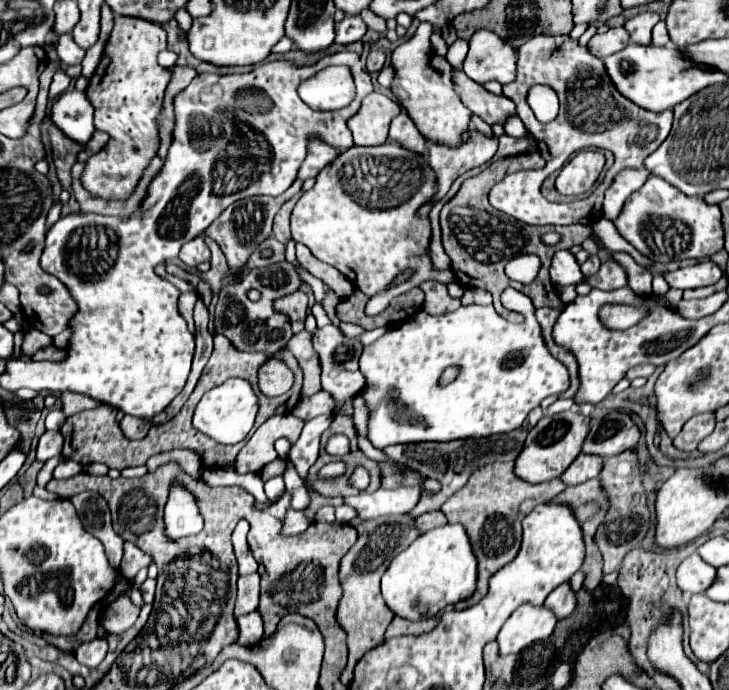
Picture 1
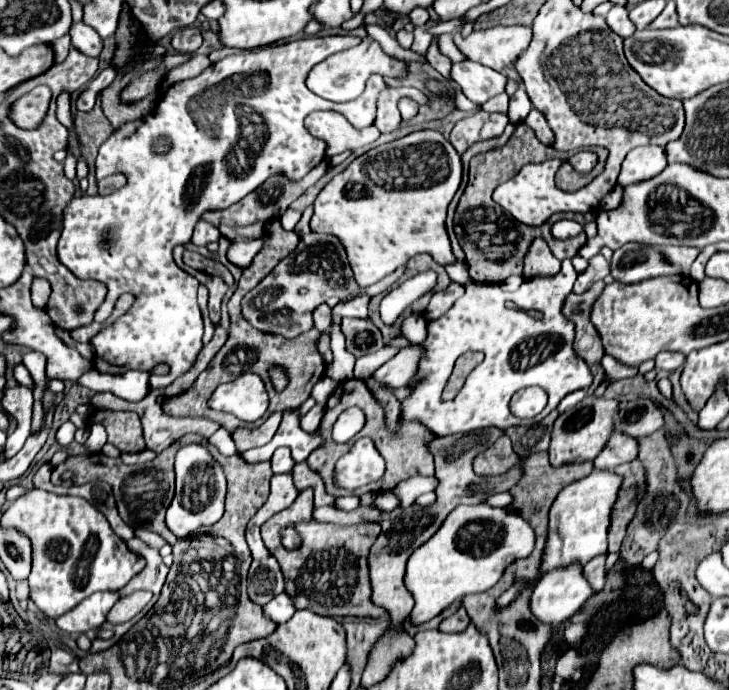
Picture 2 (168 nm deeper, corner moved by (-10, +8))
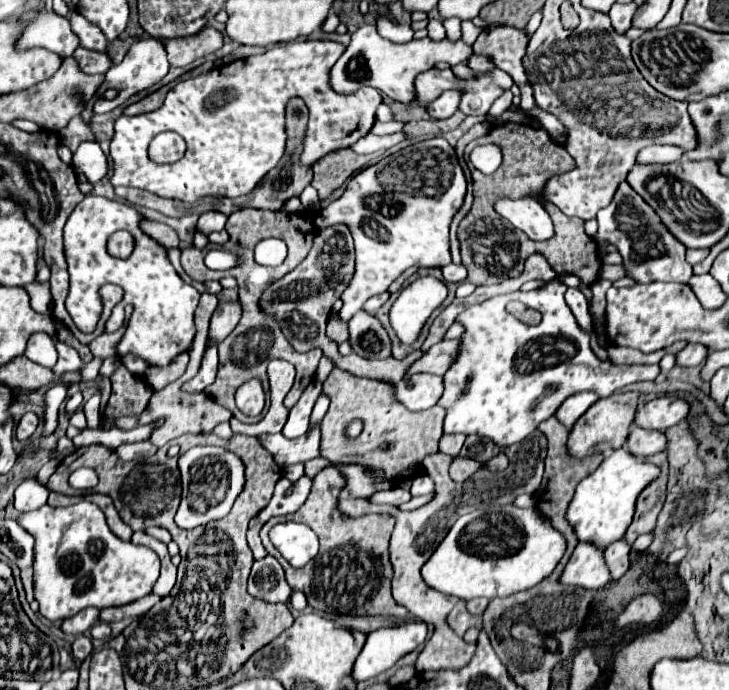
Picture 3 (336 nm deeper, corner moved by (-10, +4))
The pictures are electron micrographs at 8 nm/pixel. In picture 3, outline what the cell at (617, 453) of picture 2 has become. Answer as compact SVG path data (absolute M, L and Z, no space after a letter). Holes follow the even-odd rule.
M633 426L629 432L629 438L625 442L625 448L635 454L637 458L649 458L653 454L663 452L665 438L657 430L643 430L639 426Z

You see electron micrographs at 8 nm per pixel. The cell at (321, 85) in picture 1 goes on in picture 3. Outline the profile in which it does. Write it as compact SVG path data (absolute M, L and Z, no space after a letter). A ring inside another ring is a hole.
M365 24L351 34L351 44L329 72L329 84L337 94L353 94L363 86L373 86L401 104L411 104L417 98L415 78L421 72L431 70L433 64L437 62L447 62L449 66L457 66L471 52L473 48L467 46L463 40L449 42L447 38L441 42L423 38L423 40L411 40L407 44L393 44L379 36L375 24Z

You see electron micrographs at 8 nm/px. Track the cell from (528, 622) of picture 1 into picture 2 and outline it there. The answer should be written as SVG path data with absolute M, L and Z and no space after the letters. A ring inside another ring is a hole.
M573 562L571 566L559 566L555 570L549 570L539 584L535 586L535 592L531 596L531 612L547 624L561 624L569 620L583 604L585 600L593 594L591 584L583 576L583 566L579 562Z

